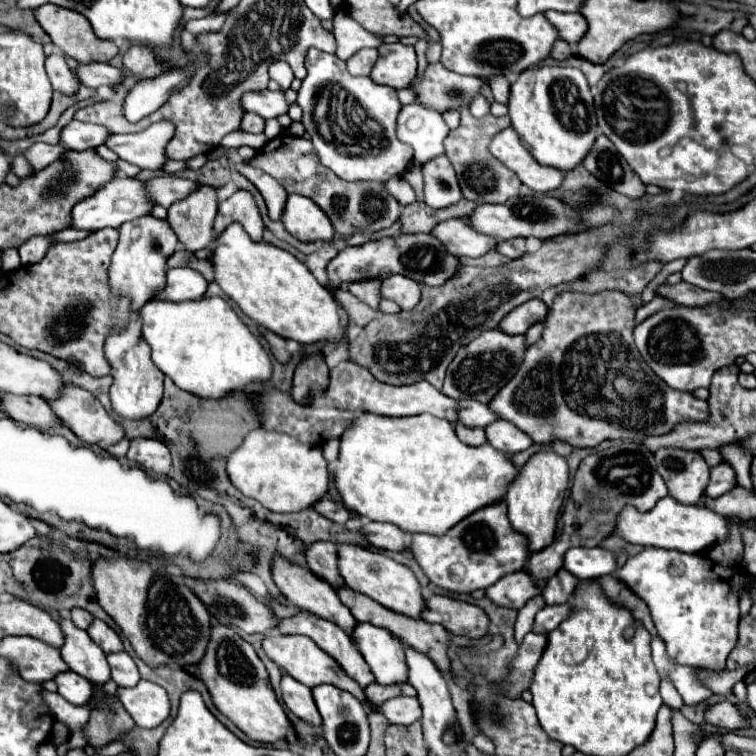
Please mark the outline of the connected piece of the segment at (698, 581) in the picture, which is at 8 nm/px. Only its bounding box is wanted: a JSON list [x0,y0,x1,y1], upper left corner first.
[616,548,752,672]

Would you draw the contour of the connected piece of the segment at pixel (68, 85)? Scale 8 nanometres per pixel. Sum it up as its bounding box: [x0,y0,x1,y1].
[46,54,78,96]

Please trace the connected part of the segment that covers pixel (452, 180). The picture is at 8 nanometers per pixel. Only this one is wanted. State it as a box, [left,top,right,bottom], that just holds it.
[422,156,462,208]

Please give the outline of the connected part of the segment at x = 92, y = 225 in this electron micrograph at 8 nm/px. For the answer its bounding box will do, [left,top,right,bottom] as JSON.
[72,178,152,230]

